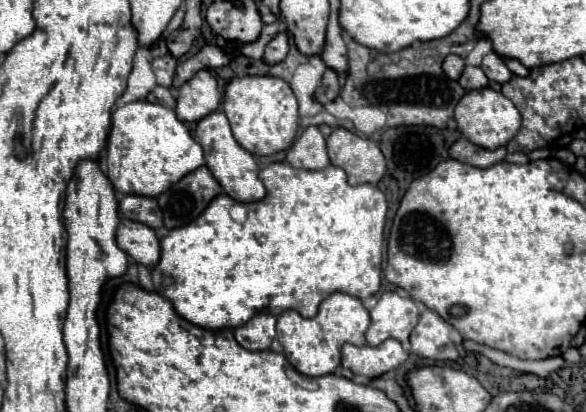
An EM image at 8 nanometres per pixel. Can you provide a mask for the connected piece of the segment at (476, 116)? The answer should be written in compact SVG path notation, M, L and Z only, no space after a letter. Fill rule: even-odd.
M483 87L477 91L469 91L463 95L463 99L455 107L455 121L457 129L467 137L471 143L485 147L485 149L497 149L507 145L521 125L521 115L517 107L499 91L493 91L491 87Z

